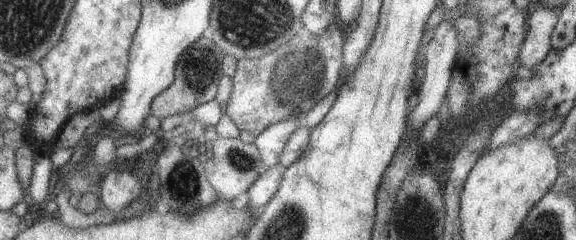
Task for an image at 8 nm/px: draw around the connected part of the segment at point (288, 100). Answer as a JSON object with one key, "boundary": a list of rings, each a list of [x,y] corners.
{"boundary":[[[339,22],[327,27],[320,36],[302,30],[262,58],[240,59],[233,76],[234,90],[226,112],[240,132],[246,130],[256,136],[272,123],[293,119],[294,115],[299,118],[299,124],[304,125],[306,112],[334,90],[340,80],[342,32],[345,29]]]}

